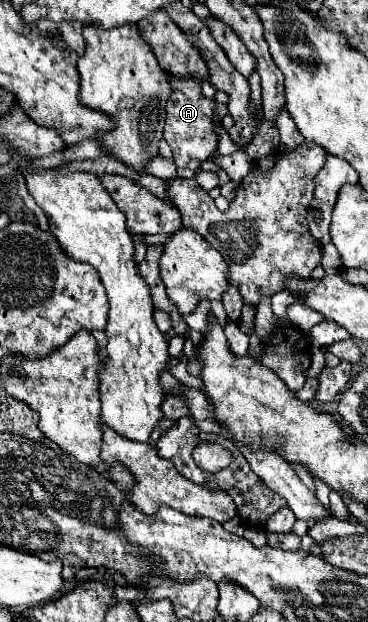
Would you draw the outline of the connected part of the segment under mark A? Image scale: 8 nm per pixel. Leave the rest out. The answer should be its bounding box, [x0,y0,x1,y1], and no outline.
[165,72,217,168]

